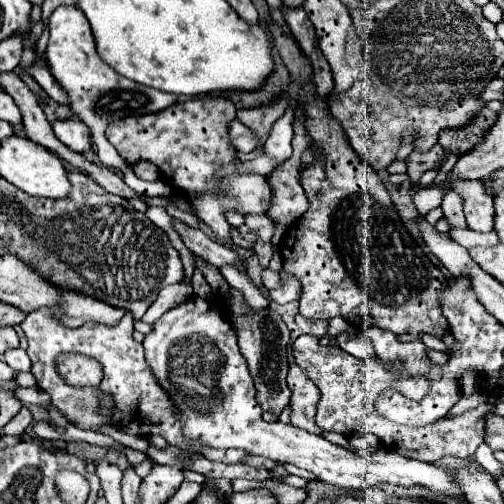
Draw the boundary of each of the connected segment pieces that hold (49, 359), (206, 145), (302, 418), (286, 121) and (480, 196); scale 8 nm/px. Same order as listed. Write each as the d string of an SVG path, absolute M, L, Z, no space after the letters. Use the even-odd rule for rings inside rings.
M40 309L36 313L26 315L20 327L28 339L26 351L28 351L28 357L32 359L32 375L36 377L38 387L52 397L52 405L58 407L70 421L76 421L80 429L96 431L96 427L102 423L114 423L124 433L130 433L136 437L160 435L170 445L180 445L180 421L170 411L170 397L160 389L158 381L154 379L154 375L146 365L142 343L136 343L132 339L132 333L134 333L132 323L134 323L132 313L126 313L116 327L90 323L78 329L68 329L68 327L62 327L60 319L52 315L48 309ZM66 351L82 353L102 363L104 377L98 389L70 387L58 377L54 369L54 361L60 353L66 353ZM100 391L110 393L116 401L116 409L108 417L100 417L96 413L96 395Z
M198 97L174 103L160 113L112 121L106 129L106 139L116 147L126 165L150 161L160 167L164 173L164 183L192 195L190 201L196 207L198 219L230 249L246 257L255 251L242 248L232 241L230 223L222 213L228 209L242 215L266 213L272 199L272 187L264 175L232 175L228 179L212 179L220 167L236 161L236 149L228 141L228 123L234 119L236 107L232 101L224 97Z
M288 363L288 387L292 391L292 397L290 397L290 407L292 407L290 421L292 421L292 425L300 427L300 429L308 429L310 433L322 435L320 427L316 427L316 423L314 423L320 391L302 373L302 369L296 367L296 363Z
M288 107L286 113L274 123L272 133L266 141L264 155L274 161L274 167L280 167L284 161L288 161L292 157L292 147L290 147L290 141L294 135L292 115L294 115L294 107Z
M452 179L452 191L464 197L464 215L472 231L486 233L494 229L494 201L480 181Z

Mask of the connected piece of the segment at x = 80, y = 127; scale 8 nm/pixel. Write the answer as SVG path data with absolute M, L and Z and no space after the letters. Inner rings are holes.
M72 113L70 117L66 119L60 119L60 121L54 121L52 123L52 129L56 133L56 137L68 145L72 151L78 151L78 153L84 153L86 149L92 147L92 135L90 135L90 129L88 125L84 125L76 113Z

